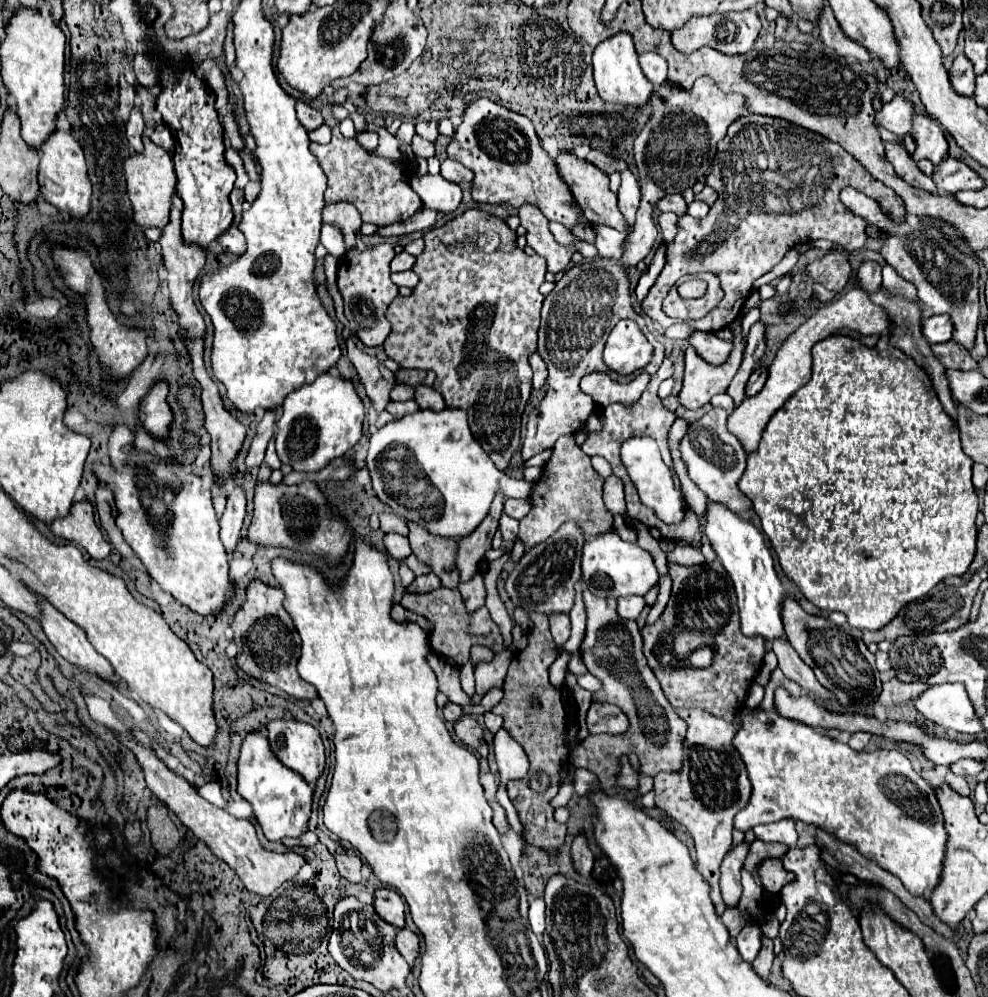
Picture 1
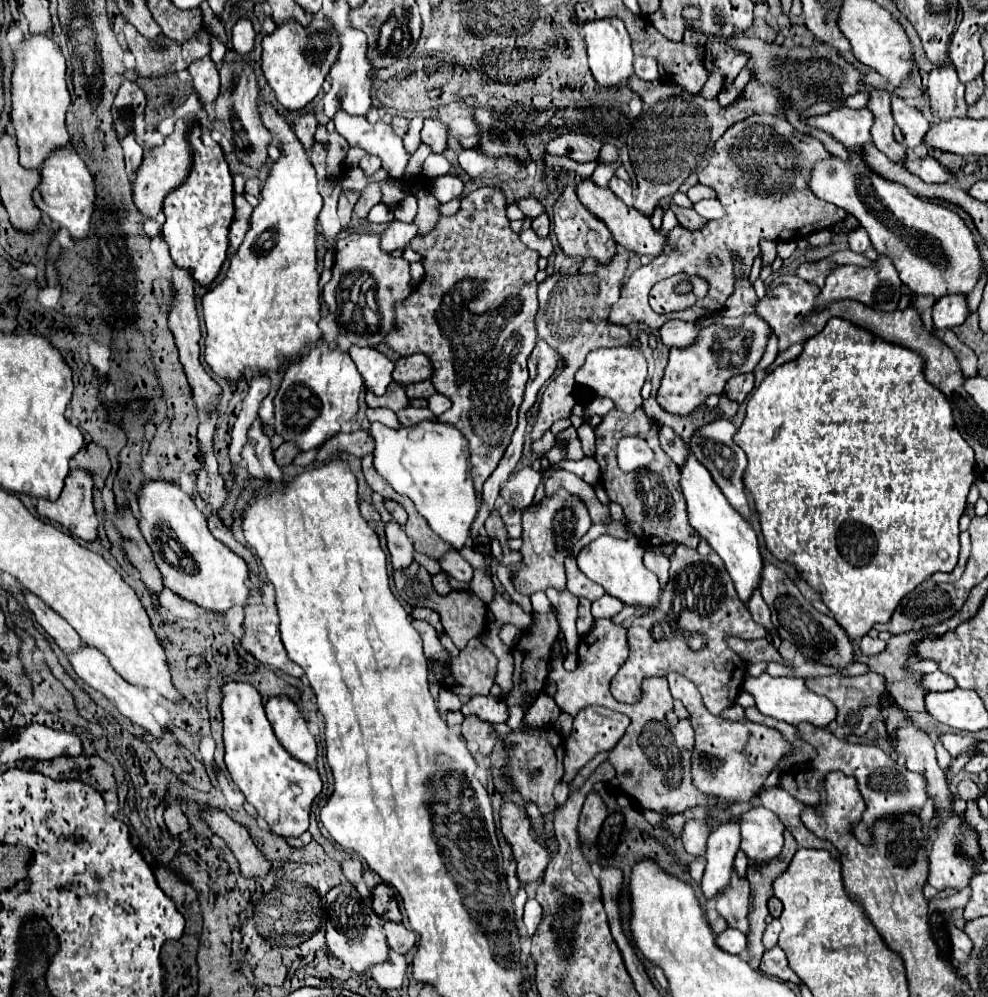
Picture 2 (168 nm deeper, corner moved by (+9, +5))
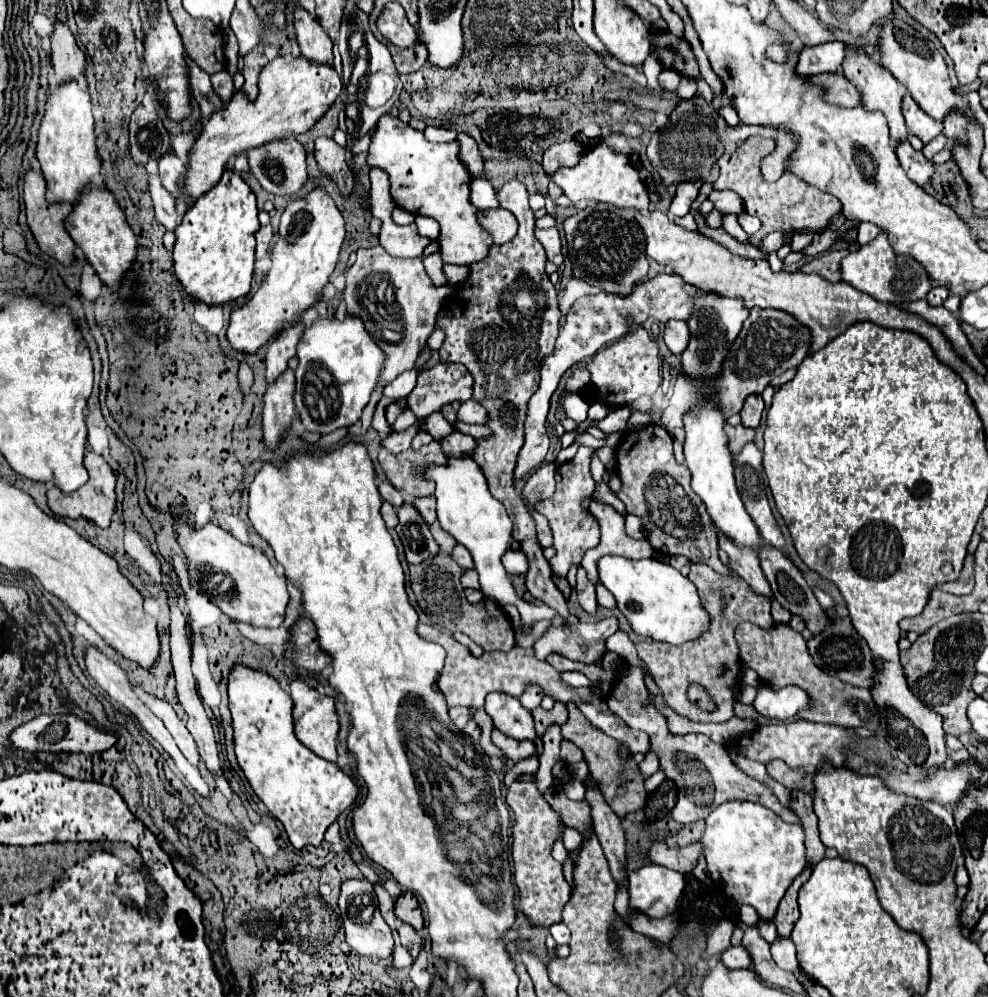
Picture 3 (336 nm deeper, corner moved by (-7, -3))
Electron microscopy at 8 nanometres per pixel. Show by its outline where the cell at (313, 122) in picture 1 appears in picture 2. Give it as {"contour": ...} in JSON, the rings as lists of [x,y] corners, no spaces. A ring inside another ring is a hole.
{"contour":[[[312,113],[298,115],[296,121],[294,121],[294,133],[296,133],[298,141],[302,143],[302,147],[304,147],[306,151],[310,151],[312,145],[316,143],[316,139],[314,139],[316,127],[318,127],[318,123],[316,123],[316,117],[314,117]]]}

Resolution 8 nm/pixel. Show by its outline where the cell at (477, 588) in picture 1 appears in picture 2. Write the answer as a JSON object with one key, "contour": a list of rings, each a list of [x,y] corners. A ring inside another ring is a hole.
{"contour":[[[450,549],[450,551],[446,551],[444,555],[442,555],[442,559],[440,559],[440,565],[444,567],[444,571],[446,573],[450,573],[454,579],[458,579],[458,581],[470,581],[472,579],[472,573],[474,573],[474,569],[470,567],[470,563],[454,549]]]}

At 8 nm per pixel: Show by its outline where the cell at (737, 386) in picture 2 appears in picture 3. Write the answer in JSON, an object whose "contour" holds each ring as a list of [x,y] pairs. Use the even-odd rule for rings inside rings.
{"contour":[[[750,395],[740,411],[742,415],[742,425],[744,427],[752,427],[756,429],[760,425],[760,417],[762,417],[762,411],[764,411],[764,401],[760,395]]]}

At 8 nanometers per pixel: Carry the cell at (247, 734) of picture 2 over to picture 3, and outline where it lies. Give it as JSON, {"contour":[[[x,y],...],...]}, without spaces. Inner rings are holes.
{"contour":[[[234,667],[228,679],[228,697],[238,765],[252,791],[284,825],[294,847],[320,845],[328,825],[336,821],[340,811],[354,803],[358,787],[336,763],[320,759],[296,739],[292,699],[280,689],[274,677],[248,667]]]}

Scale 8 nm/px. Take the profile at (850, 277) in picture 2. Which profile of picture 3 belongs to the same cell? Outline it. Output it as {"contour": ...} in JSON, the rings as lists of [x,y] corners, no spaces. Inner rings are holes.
{"contour":[[[880,231],[880,235],[870,245],[860,247],[858,253],[850,253],[842,259],[842,281],[872,295],[874,299],[880,299],[882,303],[892,305],[904,305],[924,299],[926,293],[932,289],[926,271],[912,257],[896,255],[888,245],[884,231]]]}

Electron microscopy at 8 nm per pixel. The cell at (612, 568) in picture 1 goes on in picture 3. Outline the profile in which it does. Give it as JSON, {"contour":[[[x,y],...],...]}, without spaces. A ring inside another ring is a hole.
{"contour":[[[606,555],[598,561],[598,573],[602,585],[616,597],[618,609],[626,615],[636,633],[676,645],[696,639],[708,629],[708,613],[700,605],[696,587],[672,565],[656,559],[634,561]]]}

